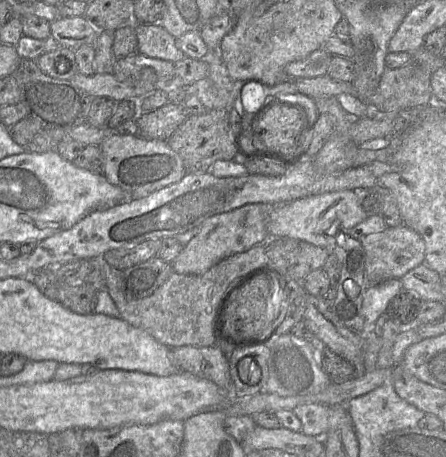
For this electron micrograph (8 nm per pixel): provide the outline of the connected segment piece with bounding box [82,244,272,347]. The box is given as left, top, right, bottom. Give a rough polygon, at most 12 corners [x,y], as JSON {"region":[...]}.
{"region":[[265,244],[204,274],[173,272],[127,300],[123,270],[91,261],[120,317],[168,347],[215,345],[224,299],[272,268]]}

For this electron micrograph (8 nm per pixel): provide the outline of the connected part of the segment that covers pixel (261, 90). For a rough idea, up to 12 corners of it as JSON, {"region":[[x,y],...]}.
{"region":[[260,81],[239,85],[245,131],[255,115],[273,102],[272,86]]}

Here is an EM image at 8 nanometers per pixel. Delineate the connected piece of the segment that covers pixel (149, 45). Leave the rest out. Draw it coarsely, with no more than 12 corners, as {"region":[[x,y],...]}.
{"region":[[135,24],[137,52],[172,63],[186,57],[161,24]]}

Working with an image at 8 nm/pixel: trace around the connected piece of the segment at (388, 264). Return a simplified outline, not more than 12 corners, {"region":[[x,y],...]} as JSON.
{"region":[[405,224],[360,239],[369,285],[401,279],[425,261]]}

